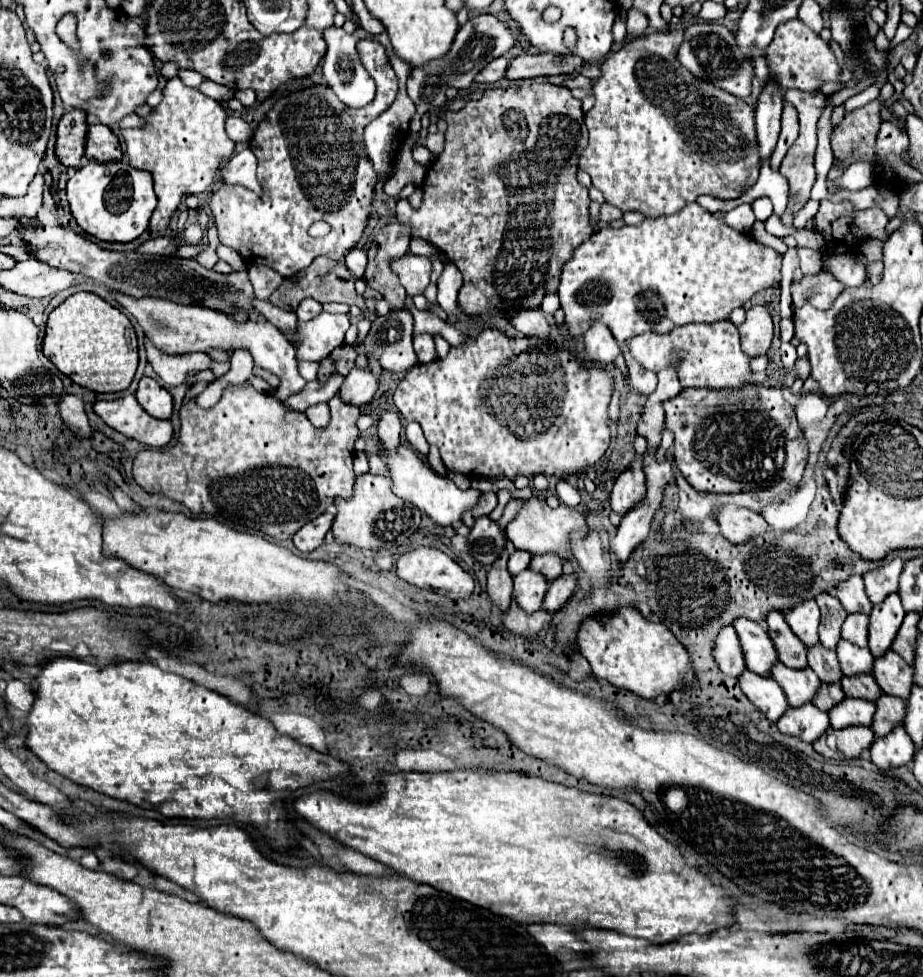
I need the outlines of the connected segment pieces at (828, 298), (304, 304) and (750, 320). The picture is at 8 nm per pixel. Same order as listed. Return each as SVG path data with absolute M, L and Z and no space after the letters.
M820 270L816 276L804 276L800 282L792 284L794 306L812 304L814 308L826 308L840 294L844 284L840 284L828 270Z
M306 298L306 300L300 302L300 306L296 310L296 316L298 316L298 320L312 320L320 312L322 312L322 304L320 302L312 302L312 298Z
M752 306L746 310L746 322L738 326L742 352L750 358L764 356L772 342L772 318L764 306Z

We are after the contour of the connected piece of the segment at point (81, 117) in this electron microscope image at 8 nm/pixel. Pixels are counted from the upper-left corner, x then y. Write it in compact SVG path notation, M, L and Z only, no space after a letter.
M74 108L66 112L58 122L58 140L56 140L56 156L64 166L78 168L84 156L86 144L86 112Z

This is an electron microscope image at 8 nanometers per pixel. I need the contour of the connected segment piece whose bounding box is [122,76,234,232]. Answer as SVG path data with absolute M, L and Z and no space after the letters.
M178 76L168 80L162 94L164 94L164 98L154 108L154 114L146 118L146 128L142 128L142 130L124 130L122 132L122 136L126 140L126 146L128 146L130 166L148 170L154 176L154 192L158 196L158 206L156 206L156 210L150 218L150 226L148 226L150 232L164 232L170 226L170 218L176 212L178 204L182 202L182 196L206 192L212 186L218 168L224 162L228 162L232 152L234 152L234 142L226 136L226 114L224 114L224 108L222 108L220 102L204 96L198 88L186 86Z

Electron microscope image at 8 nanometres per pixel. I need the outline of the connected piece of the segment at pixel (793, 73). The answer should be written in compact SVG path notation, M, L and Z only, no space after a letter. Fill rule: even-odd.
M798 18L778 26L774 40L766 50L766 64L770 68L772 80L782 90L796 88L796 90L802 90L808 94L816 94L816 92L820 92L820 86L824 82L840 82L840 64L838 64L834 52L816 32L812 32ZM814 72L818 72L818 78L814 78Z

